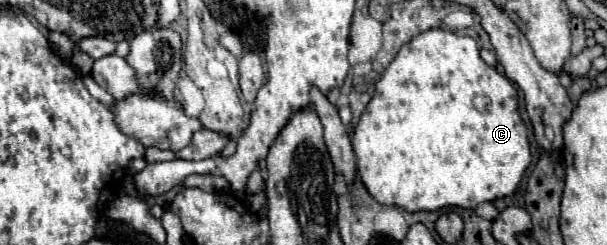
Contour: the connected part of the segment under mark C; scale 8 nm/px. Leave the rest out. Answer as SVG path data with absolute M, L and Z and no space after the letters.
M430 29L418 37L414 37L410 43L402 45L396 59L388 65L388 69L382 73L380 81L376 83L376 93L370 99L364 115L360 117L360 123L356 125L356 131L352 133L352 147L358 159L358 173L362 183L366 185L368 193L382 205L396 205L406 211L438 211L442 207L464 207L464 209L476 209L480 203L494 201L506 195L512 195L528 169L532 161L530 153L530 137L528 127L520 115L520 103L518 103L518 91L512 85L510 79L502 77L494 67L488 67L480 57L478 43L468 35L456 35L446 29Z

